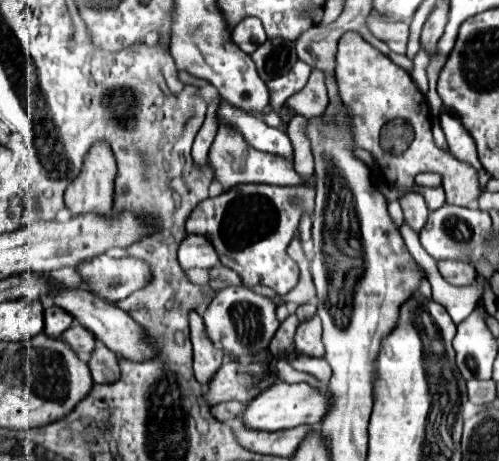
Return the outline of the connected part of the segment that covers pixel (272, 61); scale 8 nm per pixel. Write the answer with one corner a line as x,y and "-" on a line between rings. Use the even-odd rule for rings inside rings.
283,38
267,40
251,54
251,58
257,66
261,80
265,80
265,82
273,80
275,76
287,74
291,70
291,66
297,62
295,44
291,40
283,40

